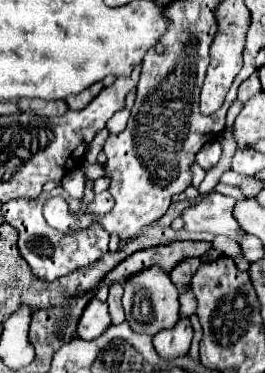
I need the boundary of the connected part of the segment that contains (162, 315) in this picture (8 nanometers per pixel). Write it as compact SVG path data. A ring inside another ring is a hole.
M150 266L150 270L142 270L142 274L134 274L134 278L126 278L124 282L124 296L122 306L126 312L126 320L136 332L156 334L162 328L172 328L176 324L178 316L178 290L172 284L168 274L162 274L158 266Z

